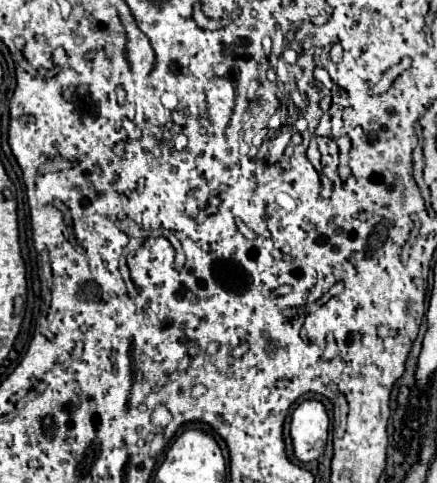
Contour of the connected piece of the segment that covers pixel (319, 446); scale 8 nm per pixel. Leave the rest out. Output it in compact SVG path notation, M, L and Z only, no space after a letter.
M311 399L303 401L291 415L291 443L297 461L307 463L325 451L329 435L329 417L325 407Z

